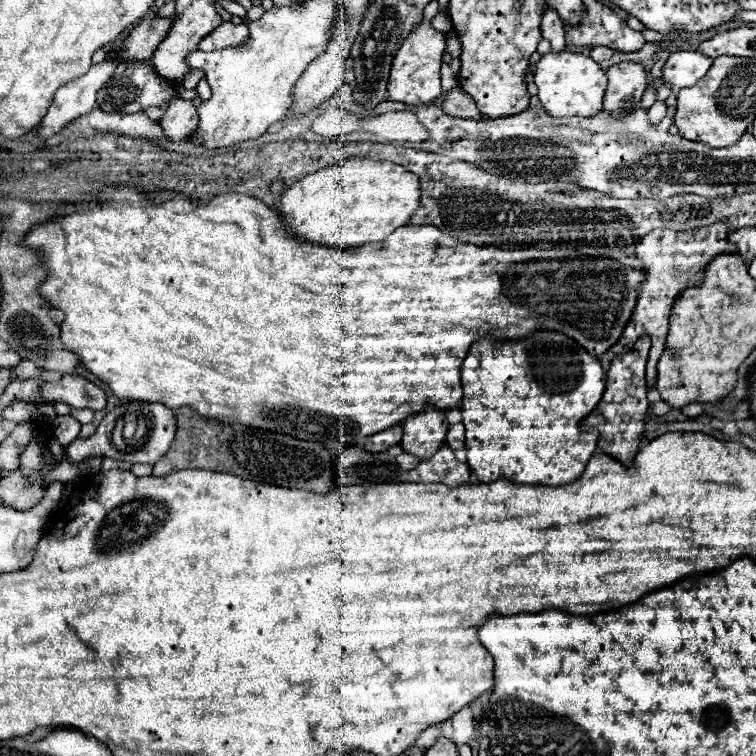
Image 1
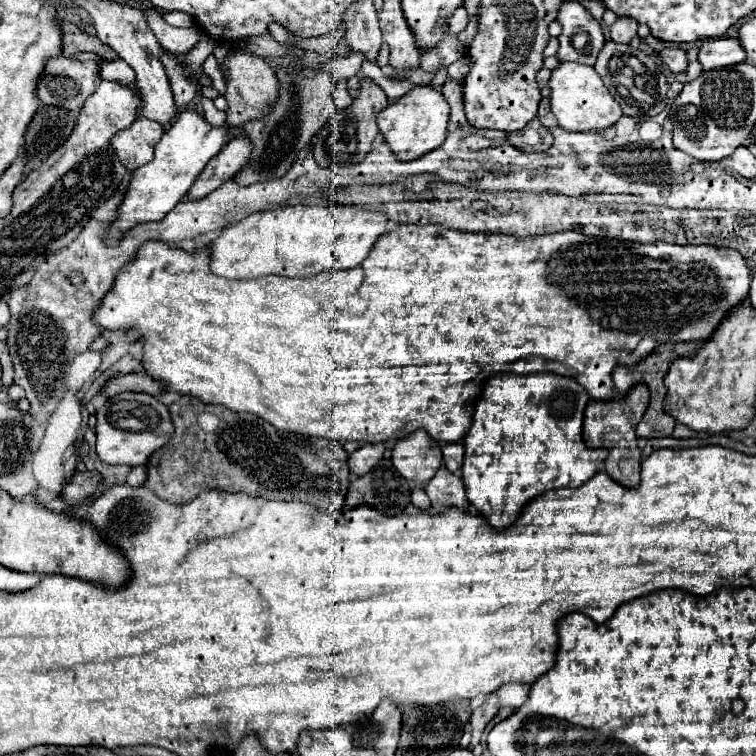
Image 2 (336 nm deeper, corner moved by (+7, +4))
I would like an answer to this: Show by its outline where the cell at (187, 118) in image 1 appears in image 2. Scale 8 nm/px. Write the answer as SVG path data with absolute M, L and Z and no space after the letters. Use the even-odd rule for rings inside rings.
M137 118L129 128L117 132L111 144L117 152L117 158L129 170L137 170L153 160L155 144L161 140L163 134L165 130L161 124L147 118Z

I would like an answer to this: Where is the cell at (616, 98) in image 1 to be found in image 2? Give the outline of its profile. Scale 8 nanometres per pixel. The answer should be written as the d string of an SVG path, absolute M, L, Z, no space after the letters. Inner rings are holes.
M617 18L617 22L611 26L611 40L619 44L629 44L631 38L637 34L637 22L631 18Z

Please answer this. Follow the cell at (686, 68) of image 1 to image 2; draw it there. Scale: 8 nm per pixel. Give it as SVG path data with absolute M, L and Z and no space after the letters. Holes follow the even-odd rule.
M735 38L705 40L699 48L697 60L701 62L703 70L715 70L721 66L733 66L745 62L745 50Z

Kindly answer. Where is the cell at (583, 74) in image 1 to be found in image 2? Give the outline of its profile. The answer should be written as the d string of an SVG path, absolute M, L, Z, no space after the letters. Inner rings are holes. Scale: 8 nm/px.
M563 62L551 70L551 78L547 86L551 88L551 94L549 94L551 112L557 118L557 126L561 126L563 130L569 130L569 132L605 130L621 118L621 108L617 100L609 94L607 86L601 82L599 74L591 66Z

